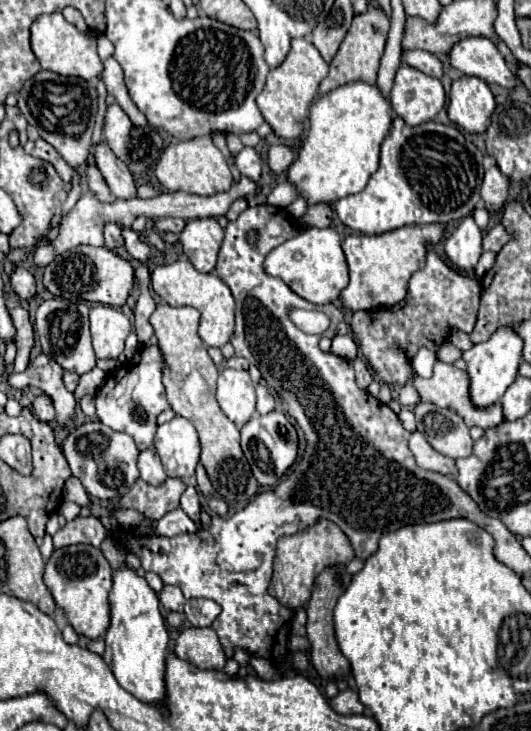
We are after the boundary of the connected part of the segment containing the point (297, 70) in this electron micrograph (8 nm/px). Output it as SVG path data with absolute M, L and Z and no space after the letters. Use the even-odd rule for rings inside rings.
M296 38L292 40L292 48L286 56L286 60L270 68L264 90L256 96L256 104L264 116L264 120L270 124L272 132L284 140L294 140L302 134L302 122L308 114L310 102L318 94L318 84L326 78L328 64L322 60L320 52L314 48L314 44L308 38Z

